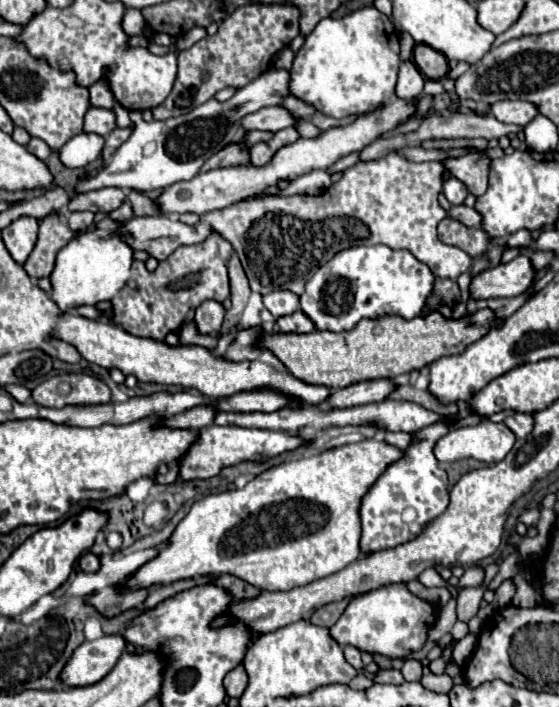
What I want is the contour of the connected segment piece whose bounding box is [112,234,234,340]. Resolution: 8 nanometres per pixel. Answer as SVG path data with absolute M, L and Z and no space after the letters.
M212 234L202 244L180 246L154 272L148 272L144 262L134 260L130 278L124 288L112 298L112 322L120 324L134 336L164 340L168 332L176 332L186 316L196 310L204 300L224 302L230 298L228 260L234 254L232 244Z

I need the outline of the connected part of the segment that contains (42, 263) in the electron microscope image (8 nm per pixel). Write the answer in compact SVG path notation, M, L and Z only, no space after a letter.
M64 214L42 218L38 242L24 262L26 274L34 280L48 278L52 274L52 268L56 266L56 252L60 252L60 248L64 248L64 244L68 244L72 236L74 232L68 228L68 220Z

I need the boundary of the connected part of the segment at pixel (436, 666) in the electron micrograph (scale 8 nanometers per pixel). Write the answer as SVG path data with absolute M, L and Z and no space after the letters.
M454 644L446 646L444 654L442 654L440 658L436 658L436 660L432 660L432 662L430 662L430 670L432 670L434 674L444 674L444 664L450 660L450 650L452 650L452 646L454 646Z

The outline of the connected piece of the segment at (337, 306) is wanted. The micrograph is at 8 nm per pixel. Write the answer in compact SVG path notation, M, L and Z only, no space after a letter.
M384 244L354 246L338 252L328 264L318 268L306 284L300 304L316 330L344 332L368 316L398 314L406 320L418 316L428 306L434 282L432 270L420 264L408 250L392 250Z

